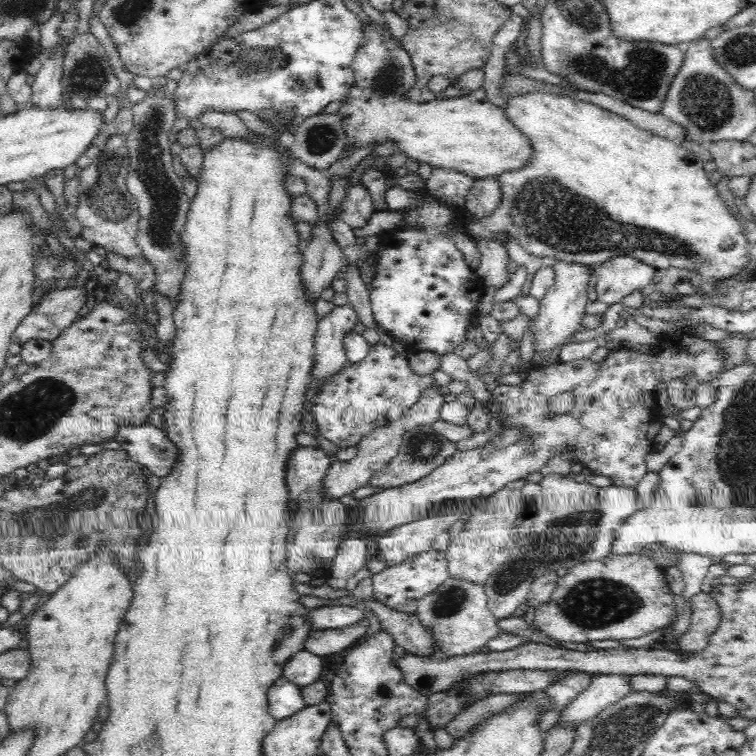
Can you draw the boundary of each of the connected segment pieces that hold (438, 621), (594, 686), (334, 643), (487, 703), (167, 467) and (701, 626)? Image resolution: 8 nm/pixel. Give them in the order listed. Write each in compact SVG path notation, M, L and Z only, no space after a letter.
M451 576L434 592L419 600L415 616L424 627L434 633L437 640L436 651L441 658L478 653L488 640L500 633L510 633L498 628L497 619L490 613L484 584Z
M596 674L588 688L561 712L558 721L573 722L573 724L584 722L630 692L632 690L628 674Z
M366 619L356 622L353 626L342 629L325 629L324 631L311 631L306 638L303 650L316 656L330 656L345 648L355 645L354 642L369 628Z
M497 694L476 701L468 705L464 710L460 710L454 716L454 720L450 720L447 724L444 724L444 731L452 738L462 738L476 724L480 724L482 720L486 720L486 718L502 712L506 709L506 706L514 704L520 698L522 698L522 695L519 694Z
M154 425L124 426L116 430L112 440L118 442L132 461L142 465L147 473L157 477L170 475L178 458L178 447L166 433Z
M700 591L691 600L692 626L679 640L679 648L683 648L680 657L689 658L694 652L700 652L708 646L709 636L720 628L722 622L721 608L716 600L704 591Z

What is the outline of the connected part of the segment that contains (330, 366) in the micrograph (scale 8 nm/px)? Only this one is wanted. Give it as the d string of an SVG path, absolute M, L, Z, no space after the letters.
M349 302L334 306L319 320L314 337L315 365L310 395L316 392L320 380L328 378L330 374L338 372L340 366L344 366L347 360L342 345L344 335L350 333L358 321L358 315Z

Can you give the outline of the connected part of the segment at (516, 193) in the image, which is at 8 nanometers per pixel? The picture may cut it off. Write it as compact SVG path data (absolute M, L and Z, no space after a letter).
M534 91L528 92L527 95L516 95L516 98L508 98L505 116L511 120L513 126L518 128L522 135L528 137L528 141L532 143L533 156L522 168L512 169L497 176L501 191L500 204L490 216L473 218L471 225L466 227L467 234L480 237L480 239L496 239L500 232L506 235L512 234L528 254L549 256L555 260L590 266L604 263L604 260L608 260L612 256L633 256L640 262L654 266L658 270L664 270L664 268L693 270L700 274L703 282L724 282L724 280L736 278L739 271L748 264L750 260L748 239L742 233L742 225L718 194L717 185L710 180L710 173L705 169L705 161L700 159L699 154L694 154L681 145L676 145L670 140L642 130L624 117L608 112L598 105L570 99L568 96L554 95L552 92Z

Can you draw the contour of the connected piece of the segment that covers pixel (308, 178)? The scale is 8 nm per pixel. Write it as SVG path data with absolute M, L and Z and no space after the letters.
M292 159L287 166L289 174L299 176L307 184L307 194L316 202L318 215L321 218L328 212L328 192L330 192L330 178L324 170L318 170L304 164L298 159Z

